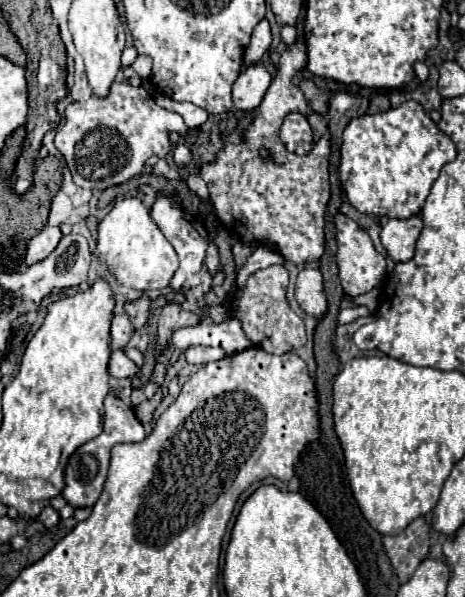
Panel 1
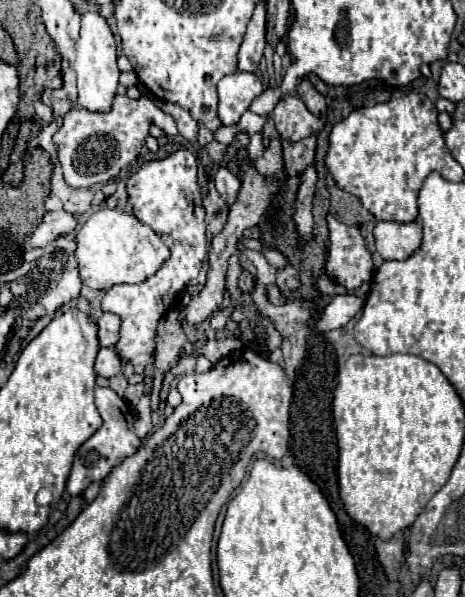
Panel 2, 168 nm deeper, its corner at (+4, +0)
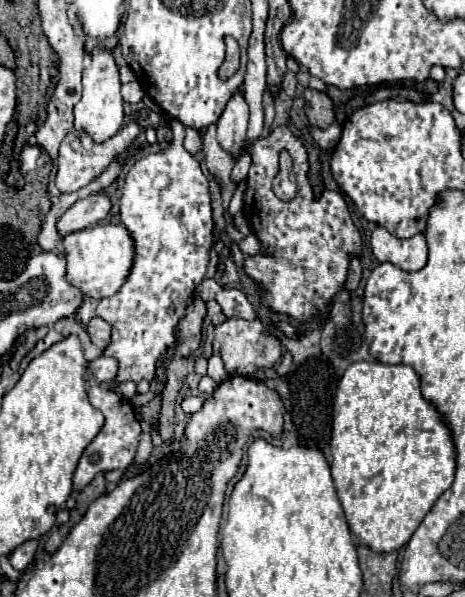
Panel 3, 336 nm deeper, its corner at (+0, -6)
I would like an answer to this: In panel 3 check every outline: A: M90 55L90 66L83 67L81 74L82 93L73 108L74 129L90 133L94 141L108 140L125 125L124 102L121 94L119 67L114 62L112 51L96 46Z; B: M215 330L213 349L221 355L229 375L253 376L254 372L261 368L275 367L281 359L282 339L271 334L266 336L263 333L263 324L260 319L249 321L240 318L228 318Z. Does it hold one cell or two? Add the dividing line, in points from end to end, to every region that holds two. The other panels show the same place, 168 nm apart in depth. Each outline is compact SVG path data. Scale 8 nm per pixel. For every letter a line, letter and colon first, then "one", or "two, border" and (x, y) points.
A: one
B: one

